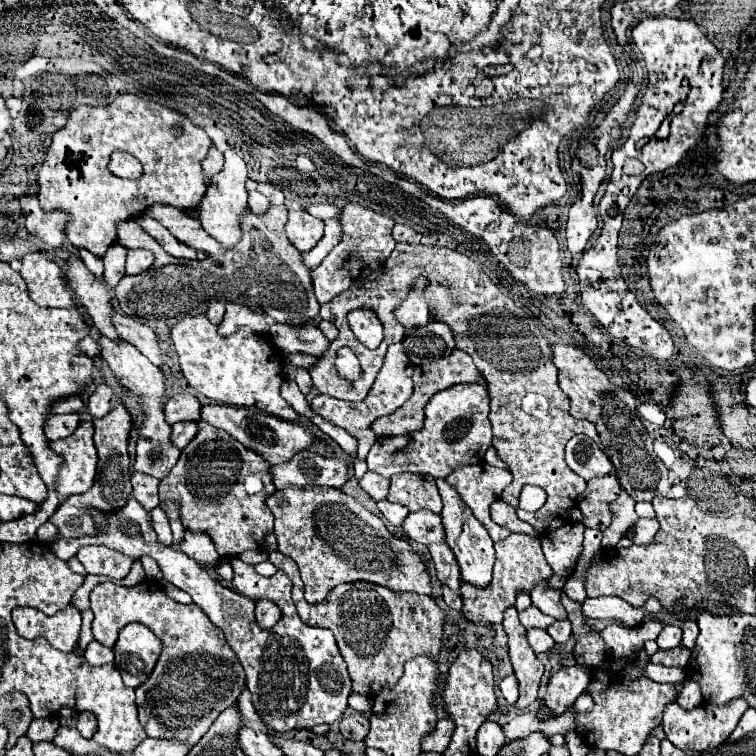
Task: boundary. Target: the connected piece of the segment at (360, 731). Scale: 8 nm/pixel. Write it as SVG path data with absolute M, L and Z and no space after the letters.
M350 714L340 720L340 734L348 740L364 740L368 734L368 720L360 714Z

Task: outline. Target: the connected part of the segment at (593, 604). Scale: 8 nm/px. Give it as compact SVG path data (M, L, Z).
M586 598L582 604L583 614L590 619L616 619L624 624L640 624L646 614L658 612L662 608L656 598L650 598L646 606L634 608L628 602L622 602L620 598Z

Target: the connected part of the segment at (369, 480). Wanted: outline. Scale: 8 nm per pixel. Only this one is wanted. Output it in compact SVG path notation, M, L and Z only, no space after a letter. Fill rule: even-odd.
M366 472L366 474L360 478L360 486L362 486L374 500L384 500L386 494L388 494L388 488L390 488L390 480L382 478L382 476L376 474L376 472Z

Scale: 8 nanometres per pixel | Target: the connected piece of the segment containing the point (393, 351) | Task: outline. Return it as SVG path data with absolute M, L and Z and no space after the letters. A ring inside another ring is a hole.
M392 344L388 348L388 352L386 352L384 366L378 372L378 378L376 378L372 390L368 392L368 396L362 402L344 402L344 400L338 400L338 398L322 396L320 394L320 396L312 398L312 402L310 402L312 404L312 410L316 414L320 414L322 418L326 418L328 422L344 428L348 434L352 434L358 440L358 456L364 458L370 452L372 444L376 442L376 434L372 430L374 420L378 420L382 416L388 416L394 410L398 410L408 400L408 396L412 394L412 372L414 372L414 366L412 366L412 362L406 356L404 346Z

